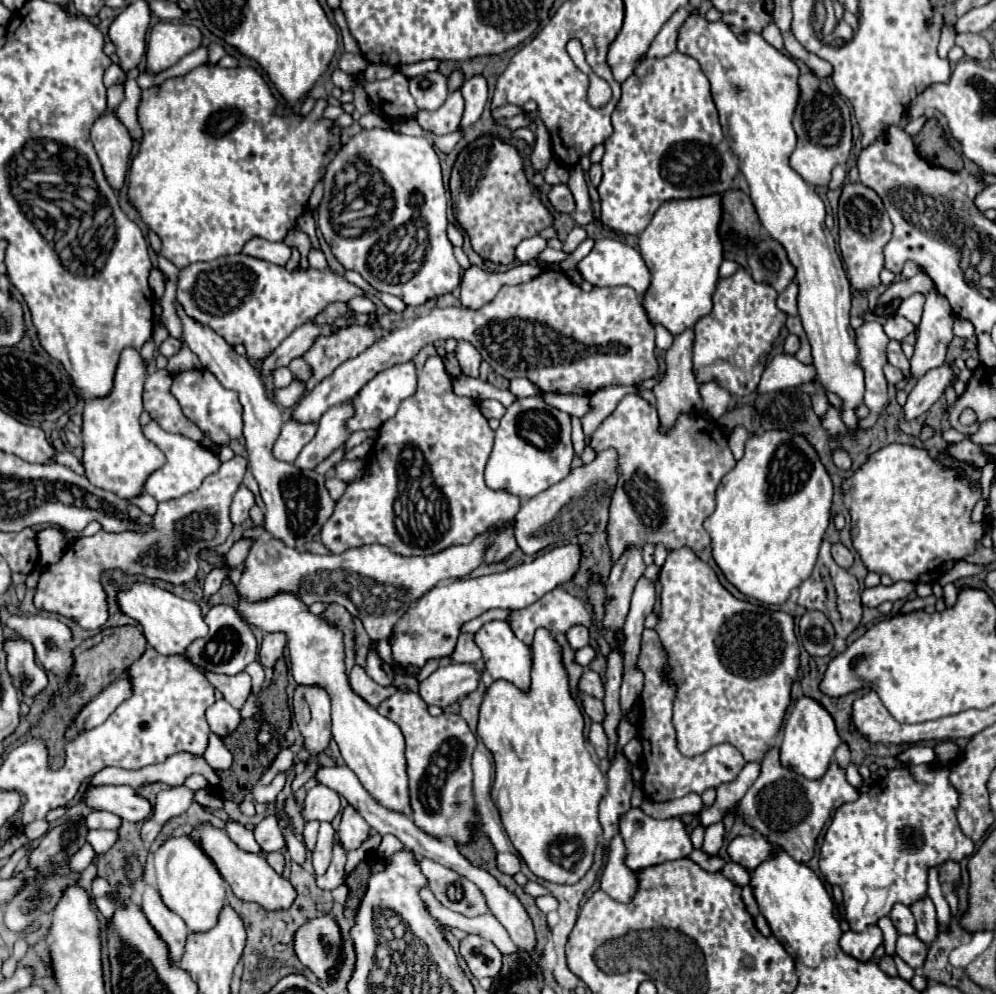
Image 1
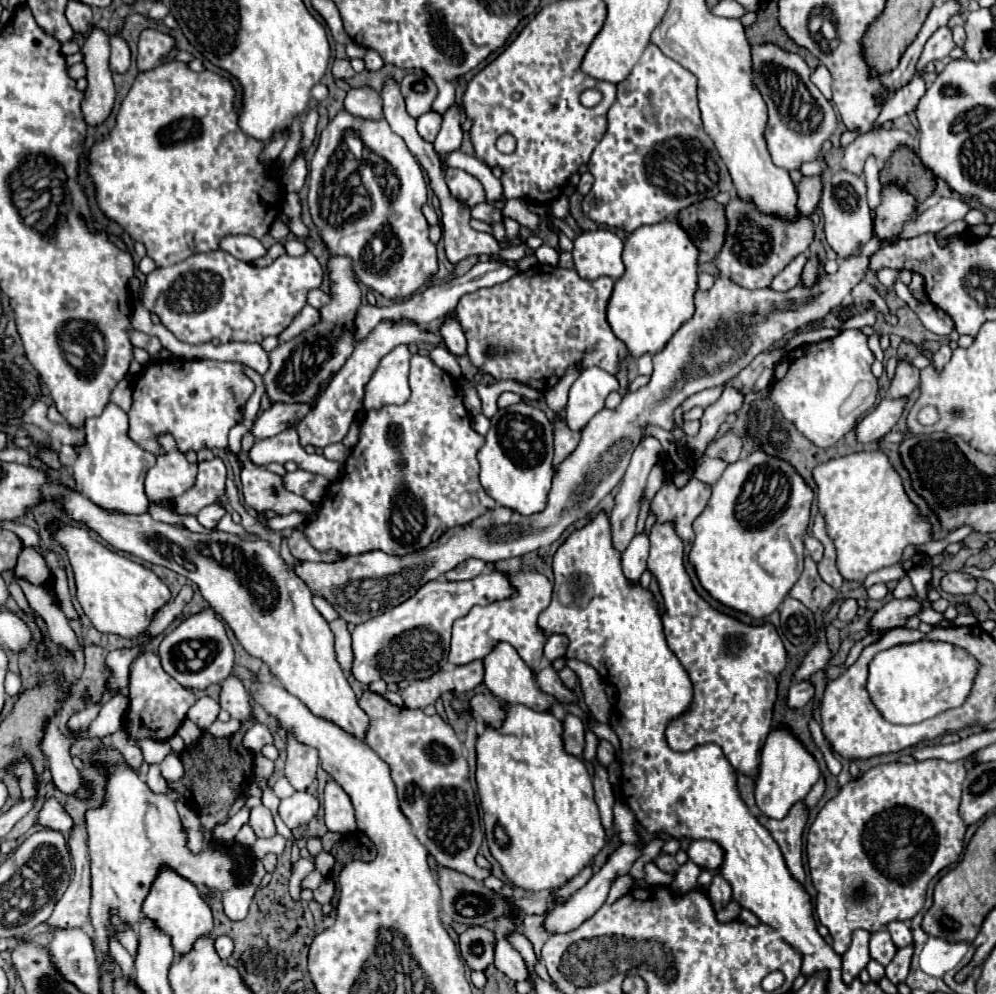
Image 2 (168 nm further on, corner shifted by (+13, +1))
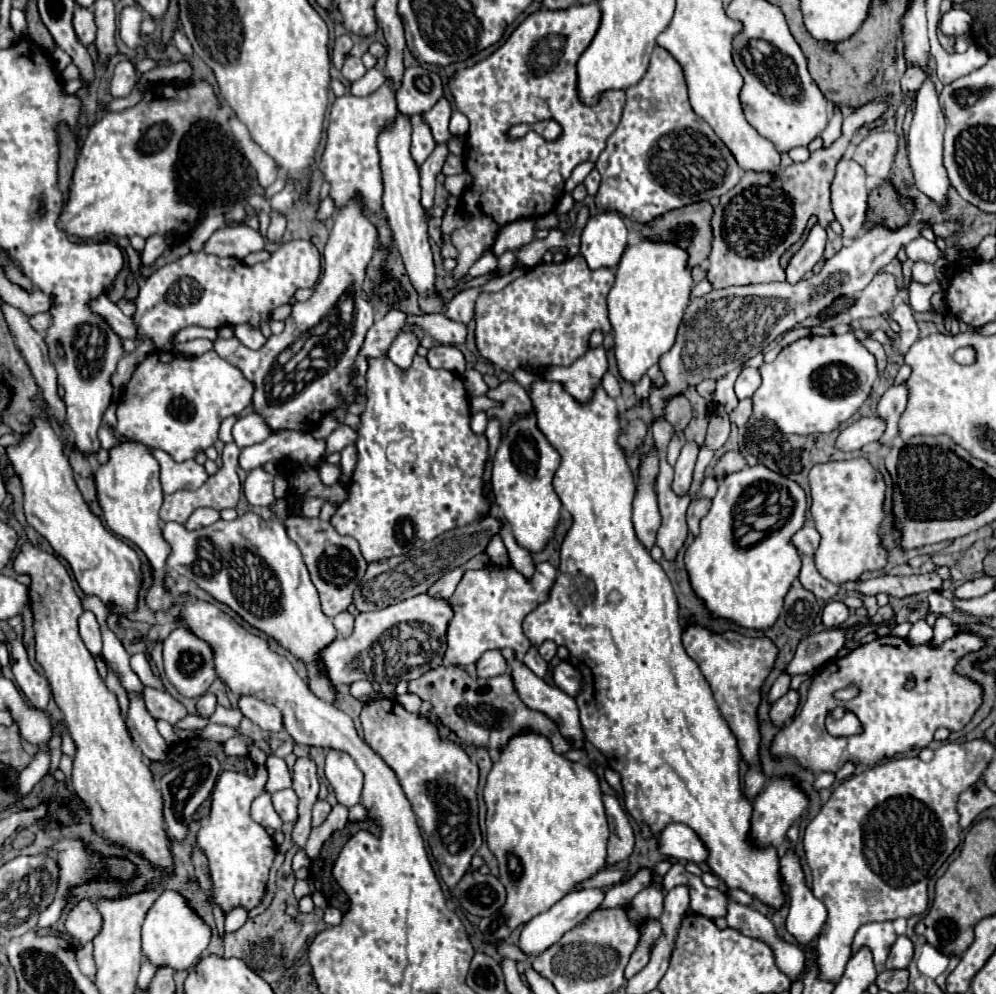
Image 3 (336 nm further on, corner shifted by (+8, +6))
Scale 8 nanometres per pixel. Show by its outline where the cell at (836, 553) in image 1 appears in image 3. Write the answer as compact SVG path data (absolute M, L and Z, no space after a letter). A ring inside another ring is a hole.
M804 525L804 527L790 539L790 543L796 547L796 551L798 551L800 555L804 555L804 553L812 555L812 553L816 551L816 545L820 543L820 535L816 533L816 529L814 529L812 525Z

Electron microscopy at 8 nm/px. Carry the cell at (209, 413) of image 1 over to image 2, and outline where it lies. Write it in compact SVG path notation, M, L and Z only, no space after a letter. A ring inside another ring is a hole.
M157 360L143 370L133 384L133 406L129 410L129 434L149 450L149 438L159 432L171 432L177 440L179 450L201 450L201 448L227 448L227 434L239 422L239 406L253 394L255 384L241 372L237 362L219 360Z

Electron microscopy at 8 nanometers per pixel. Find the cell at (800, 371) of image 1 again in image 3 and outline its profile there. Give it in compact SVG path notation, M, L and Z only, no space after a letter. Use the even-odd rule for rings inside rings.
M692 443L690 447L682 447L682 451L680 451L680 457L674 465L674 481L672 481L672 491L678 497L688 495L688 491L690 491L692 471L694 471L698 451L700 451L700 447L696 443Z

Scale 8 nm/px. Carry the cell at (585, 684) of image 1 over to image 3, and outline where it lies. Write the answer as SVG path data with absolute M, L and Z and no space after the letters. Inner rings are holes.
M560 661L552 669L552 679L554 679L554 685L564 693L568 693L570 697L574 697L580 691L580 671L568 665L568 661Z

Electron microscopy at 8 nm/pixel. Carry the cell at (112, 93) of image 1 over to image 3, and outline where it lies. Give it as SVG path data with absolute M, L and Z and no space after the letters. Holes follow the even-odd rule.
M120 61L114 69L114 77L110 81L110 95L114 99L128 97L136 85L136 69L130 61Z

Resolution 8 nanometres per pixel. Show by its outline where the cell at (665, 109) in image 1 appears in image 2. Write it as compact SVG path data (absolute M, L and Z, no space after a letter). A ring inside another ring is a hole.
M649 44L641 56L641 60L635 64L633 72L617 84L617 100L615 104L609 108L607 112L607 132L603 134L603 138L599 140L599 144L595 146L593 154L591 154L591 160L589 160L589 172L595 176L595 182L593 182L593 188L591 192L583 198L583 212L593 220L593 222L599 222L599 224L607 224L607 226L613 226L613 228L621 228L625 230L627 234L631 234L633 230L637 230L639 226L643 224L657 224L661 220L667 220L667 218L673 218L677 216L683 208L695 204L695 202L701 202L703 198L715 198L719 192L733 192L733 182L731 182L731 176L729 176L729 170L727 166L723 164L713 140L705 134L703 130L703 122L701 122L701 112L699 112L699 106L697 106L697 78L685 70L679 62L675 62L673 58L665 56L655 44Z

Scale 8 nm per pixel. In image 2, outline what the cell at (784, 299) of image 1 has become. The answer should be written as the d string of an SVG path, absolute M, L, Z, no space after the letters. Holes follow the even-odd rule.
M799 254L795 260L789 262L789 266L783 268L783 272L779 272L771 284L771 288L775 292L787 292L791 288L795 288L799 284L799 278L801 278L801 270L805 266L805 260L807 256L805 254Z

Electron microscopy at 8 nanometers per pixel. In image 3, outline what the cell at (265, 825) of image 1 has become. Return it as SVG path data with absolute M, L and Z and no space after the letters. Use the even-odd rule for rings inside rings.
M262 793L260 797L256 797L252 801L252 811L250 811L252 819L256 823L260 823L262 827L272 827L276 831L282 829L282 819L278 817L278 813L274 811L272 807L272 799L270 799L270 793Z

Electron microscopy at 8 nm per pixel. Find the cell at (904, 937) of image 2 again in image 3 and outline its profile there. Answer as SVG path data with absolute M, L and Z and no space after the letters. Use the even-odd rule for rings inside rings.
M904 935L898 937L896 943L892 945L892 951L890 951L888 959L886 959L884 969L906 969L908 963L912 961L912 953L914 953L914 949L912 949L910 939L904 937Z

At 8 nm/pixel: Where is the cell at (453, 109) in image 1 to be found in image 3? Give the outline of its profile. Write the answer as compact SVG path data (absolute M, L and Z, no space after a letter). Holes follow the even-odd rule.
M420 115L412 117L412 147L410 147L410 155L416 163L416 167L420 167L428 155L434 151L436 143L432 141L432 133L428 133L428 129L424 129L424 123L420 119Z

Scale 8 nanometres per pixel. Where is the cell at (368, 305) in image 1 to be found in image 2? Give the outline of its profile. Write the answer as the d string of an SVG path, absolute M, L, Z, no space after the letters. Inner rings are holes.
M311 290L309 298L307 298L307 302L311 306L315 306L315 308L321 308L321 306L329 304L329 300L331 300L331 296L327 292L323 292L323 290Z

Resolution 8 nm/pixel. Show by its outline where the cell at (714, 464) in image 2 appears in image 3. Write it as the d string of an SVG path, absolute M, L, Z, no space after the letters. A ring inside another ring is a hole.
M708 477L708 479L702 483L702 487L700 487L700 491L698 491L698 497L700 497L700 499L712 499L712 497L716 495L716 489L718 489L718 481L716 481L714 477Z

